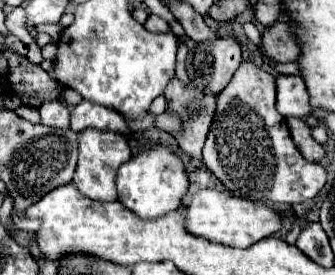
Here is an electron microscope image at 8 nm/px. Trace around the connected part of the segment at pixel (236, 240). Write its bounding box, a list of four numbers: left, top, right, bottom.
[185,189,283,249]

